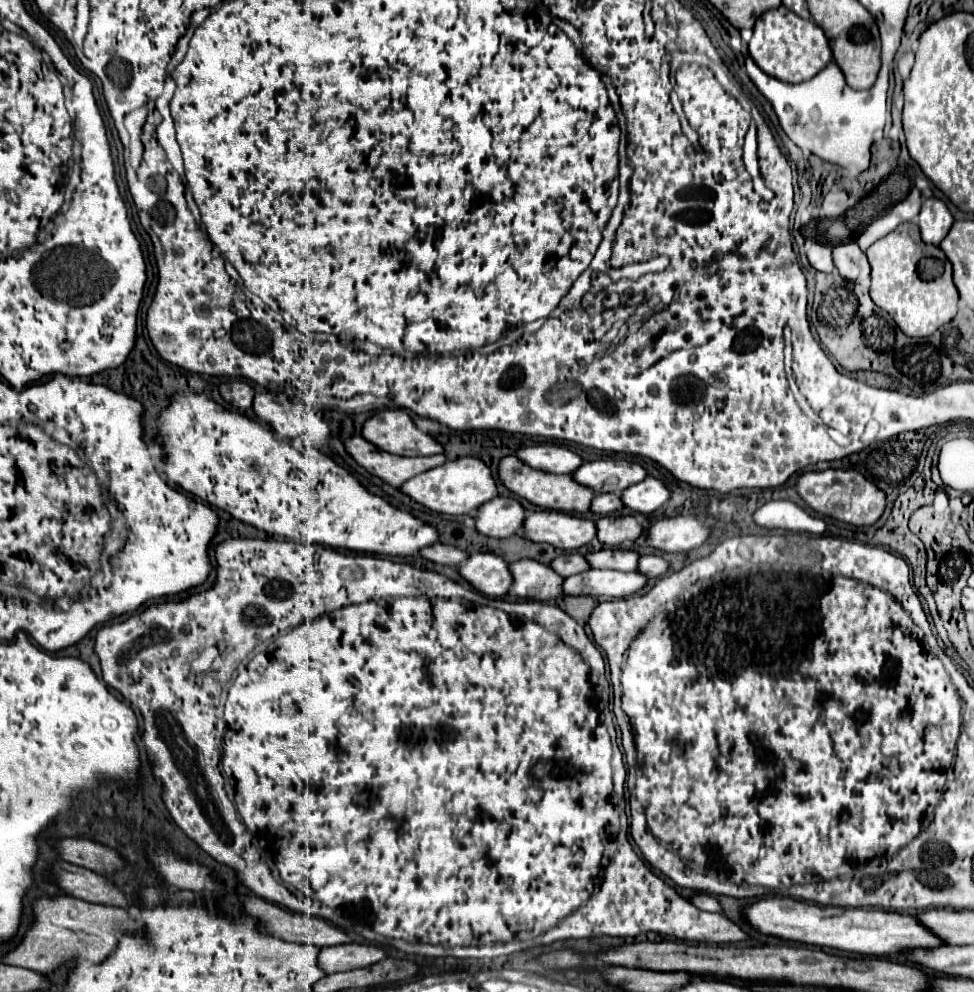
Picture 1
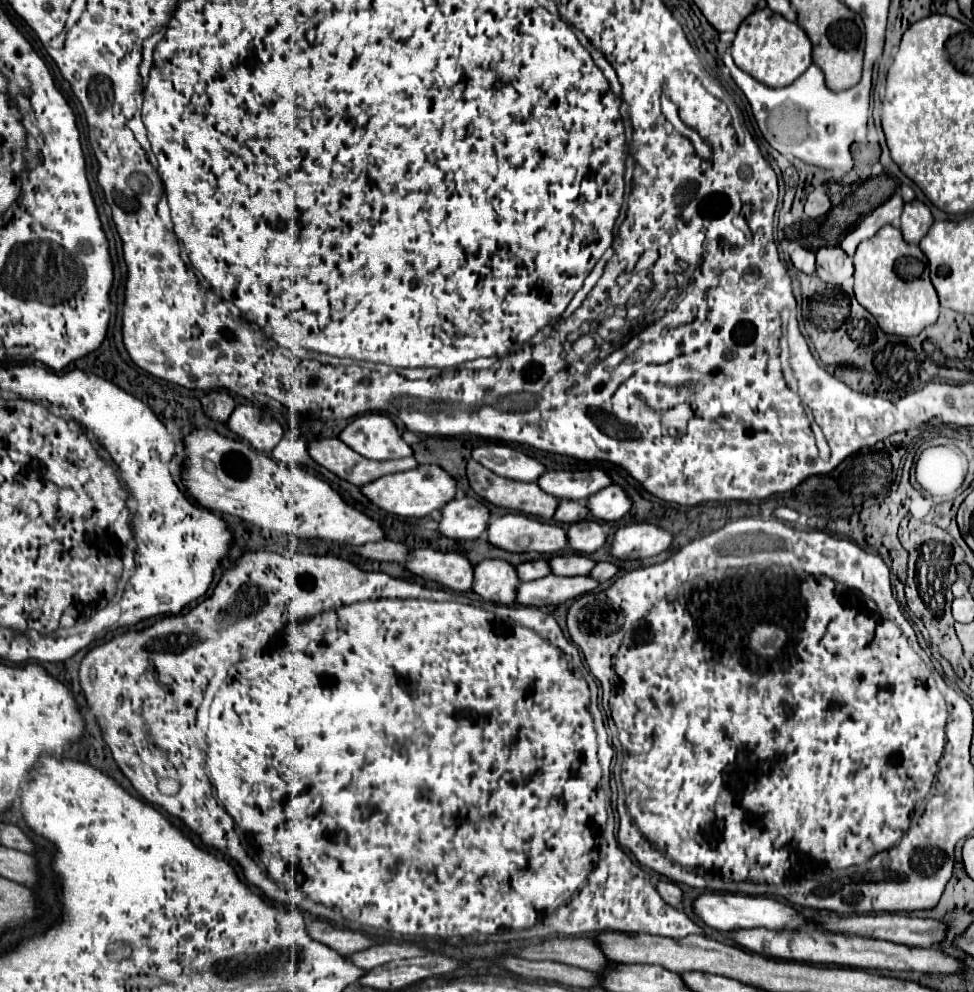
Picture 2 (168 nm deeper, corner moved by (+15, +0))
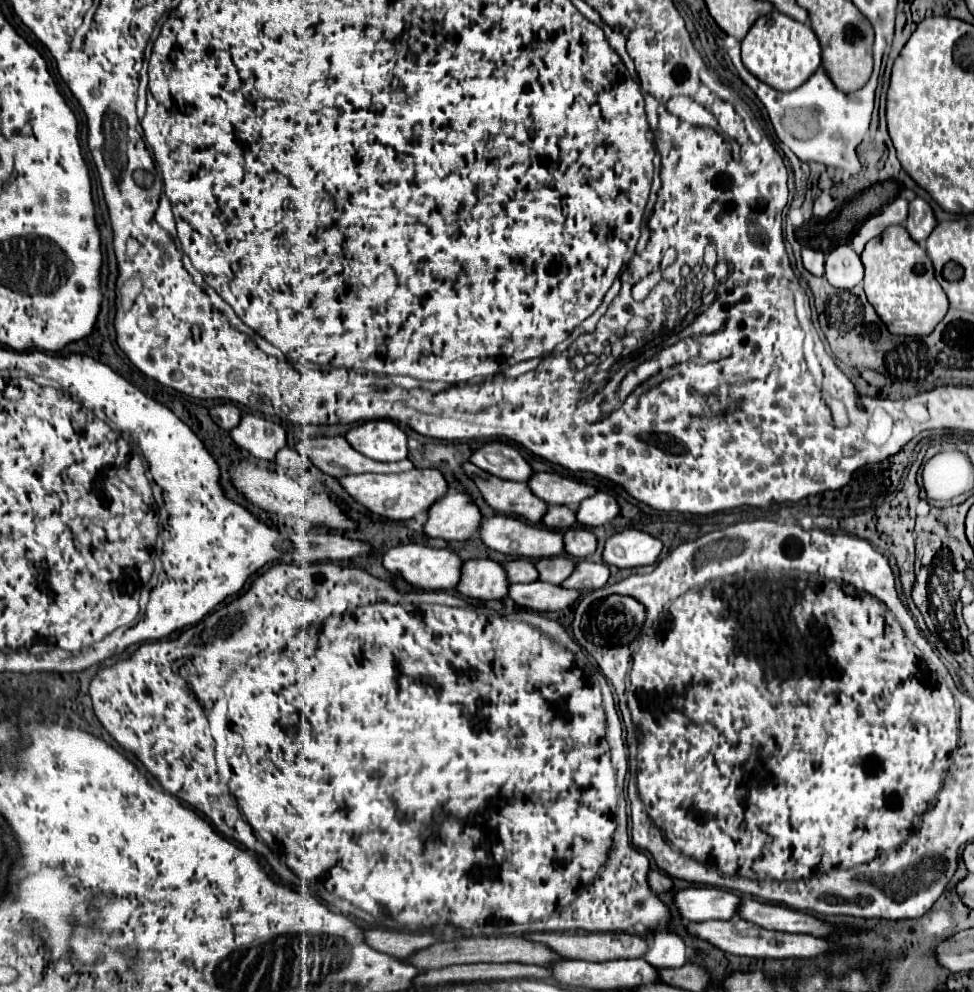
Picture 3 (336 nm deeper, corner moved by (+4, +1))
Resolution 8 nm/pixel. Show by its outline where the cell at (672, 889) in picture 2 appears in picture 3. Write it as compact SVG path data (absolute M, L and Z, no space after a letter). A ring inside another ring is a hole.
M650 871L648 873L648 885L654 893L666 893L672 891L672 879L662 871Z

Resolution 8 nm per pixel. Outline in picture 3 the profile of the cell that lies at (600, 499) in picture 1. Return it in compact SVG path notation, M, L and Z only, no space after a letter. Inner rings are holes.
M548 505L546 515L542 517L542 523L544 523L546 527L550 527L550 529L560 529L560 531L564 531L564 529L568 529L568 527L572 527L572 525L576 523L576 515L574 515L574 513L576 513L576 511L568 509L568 507Z

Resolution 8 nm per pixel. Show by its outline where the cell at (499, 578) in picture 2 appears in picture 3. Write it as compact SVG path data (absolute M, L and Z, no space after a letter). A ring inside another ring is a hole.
M470 559L462 563L460 569L460 581L456 585L456 591L464 597L472 599L482 599L482 601L492 601L492 599L502 599L508 595L508 577L504 575L504 567L496 561L490 559Z

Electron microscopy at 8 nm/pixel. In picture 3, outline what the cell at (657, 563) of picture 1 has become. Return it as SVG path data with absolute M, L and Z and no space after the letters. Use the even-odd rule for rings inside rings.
M578 561L572 575L560 583L564 589L576 589L576 591L594 591L606 585L610 577L608 565L604 563L592 563L592 561Z

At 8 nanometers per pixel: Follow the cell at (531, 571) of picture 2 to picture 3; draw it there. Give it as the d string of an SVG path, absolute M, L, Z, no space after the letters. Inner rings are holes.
M514 559L504 563L504 571L508 575L510 583L532 583L538 579L536 567L528 559Z

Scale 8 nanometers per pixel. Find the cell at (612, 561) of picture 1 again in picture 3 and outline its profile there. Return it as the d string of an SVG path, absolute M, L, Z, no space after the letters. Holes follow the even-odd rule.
M566 555L556 557L556 559L540 559L536 561L536 571L538 571L538 579L552 583L552 585L560 585L570 573L572 573L574 561L568 559Z

